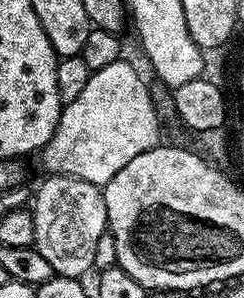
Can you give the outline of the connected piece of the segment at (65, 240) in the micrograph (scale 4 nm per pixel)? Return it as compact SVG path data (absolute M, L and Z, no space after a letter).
M50 174L35 191L31 212L33 214L33 246L51 264L54 274L61 277L82 278L94 266L95 246L101 233L108 228L104 190L78 177Z

